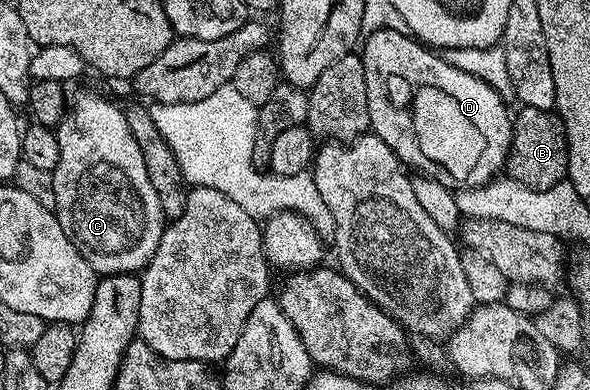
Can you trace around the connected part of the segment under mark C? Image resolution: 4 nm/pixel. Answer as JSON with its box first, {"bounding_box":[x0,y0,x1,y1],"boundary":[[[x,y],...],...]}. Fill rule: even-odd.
{"bounding_box":[53,95,164,275],"boundary":[[[78,95],[75,99],[73,96],[66,116],[62,118],[56,130],[58,132],[58,144],[60,145],[60,161],[53,172],[54,191],[56,193],[56,205],[53,212],[60,221],[60,229],[64,229],[68,241],[72,241],[72,245],[76,245],[76,249],[82,254],[84,261],[88,261],[95,272],[102,275],[128,275],[141,272],[142,268],[150,262],[152,253],[156,253],[156,245],[160,245],[164,226],[164,212],[156,189],[152,189],[152,181],[148,177],[144,153],[140,153],[140,145],[136,141],[136,137],[132,137],[132,129],[128,129],[125,110],[121,106],[118,108],[116,104],[109,103],[106,99],[101,99],[98,95]]]}

